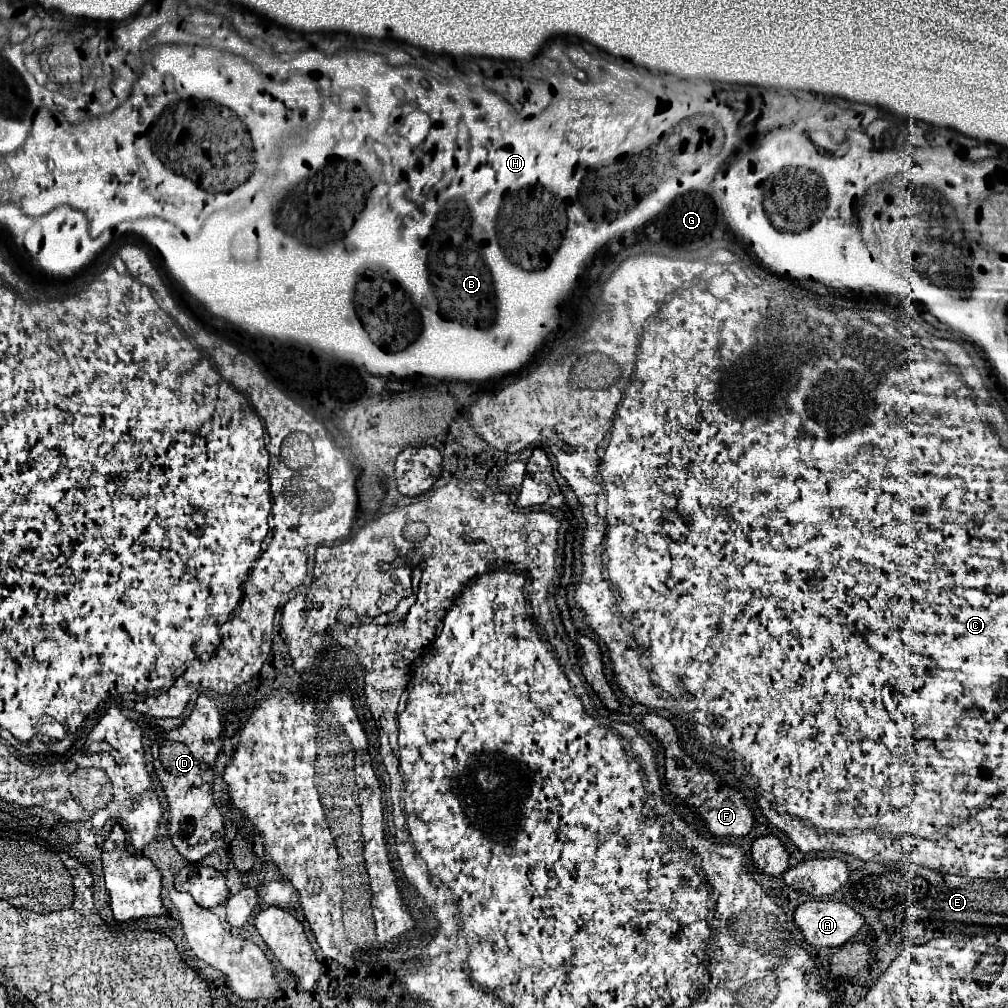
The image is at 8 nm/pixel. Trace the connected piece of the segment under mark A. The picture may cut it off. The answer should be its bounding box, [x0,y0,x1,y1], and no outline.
[793,901,863,947]

